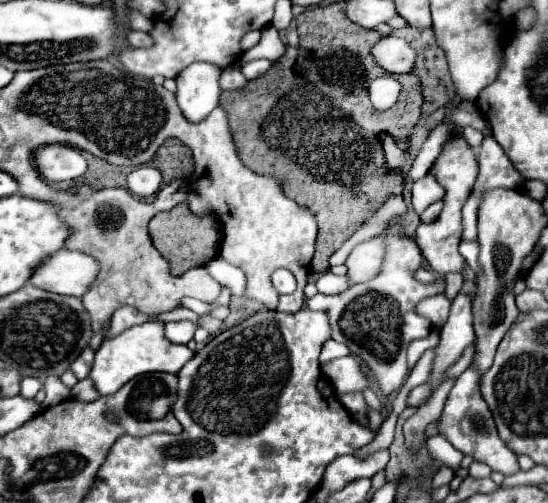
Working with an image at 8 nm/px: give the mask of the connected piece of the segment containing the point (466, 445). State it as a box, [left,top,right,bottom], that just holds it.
[438,368,519,476]

